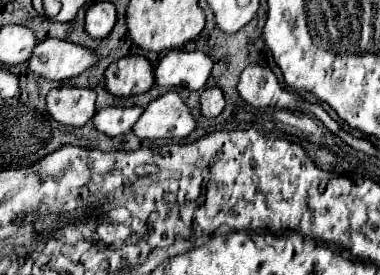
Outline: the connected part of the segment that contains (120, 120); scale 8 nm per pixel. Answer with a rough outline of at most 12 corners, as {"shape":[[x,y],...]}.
{"shape":[[108,107],[94,115],[102,133],[122,135],[132,129],[144,107]]}

